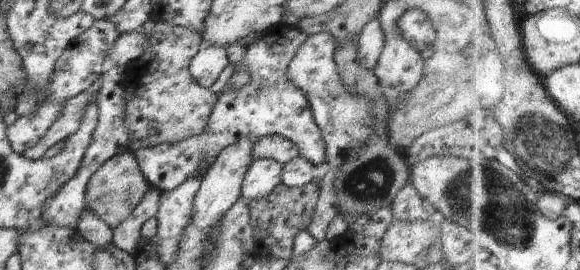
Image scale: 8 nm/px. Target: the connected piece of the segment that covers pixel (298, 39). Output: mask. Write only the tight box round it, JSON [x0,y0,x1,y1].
[134,24,326,192]

